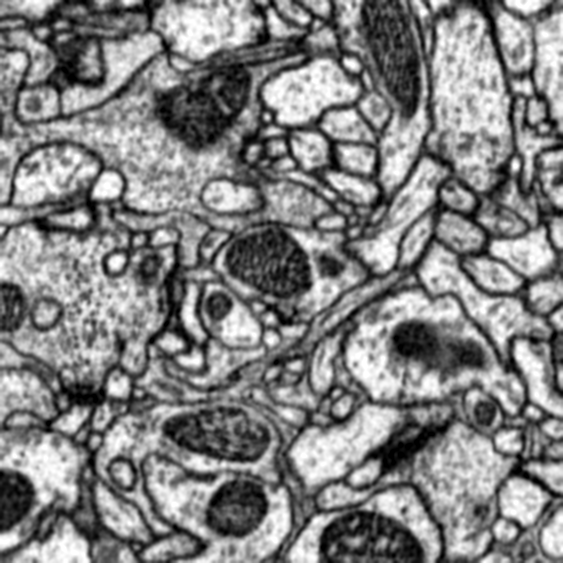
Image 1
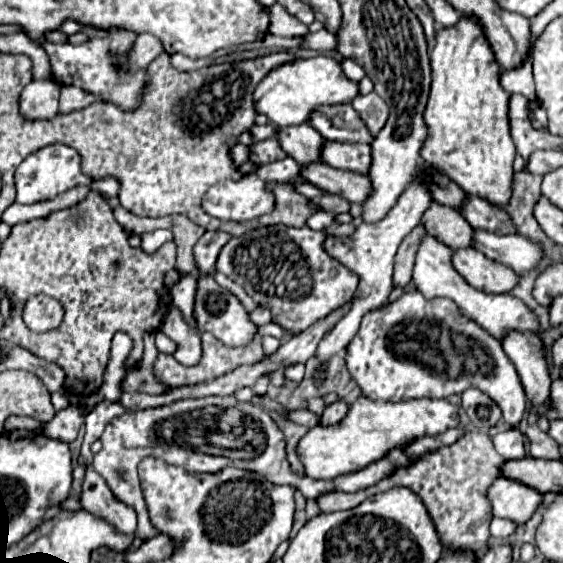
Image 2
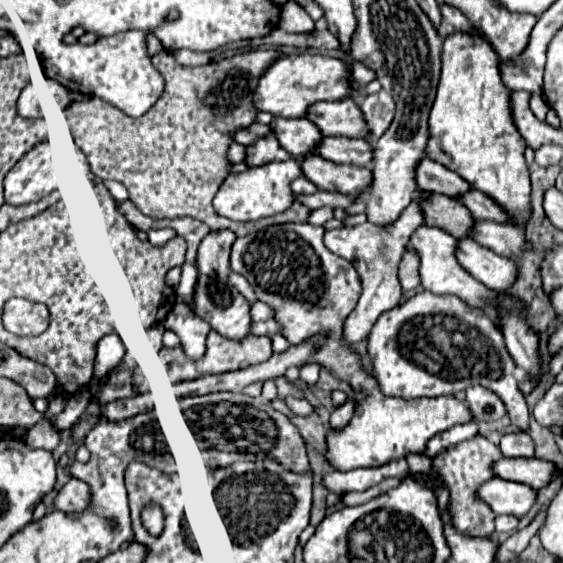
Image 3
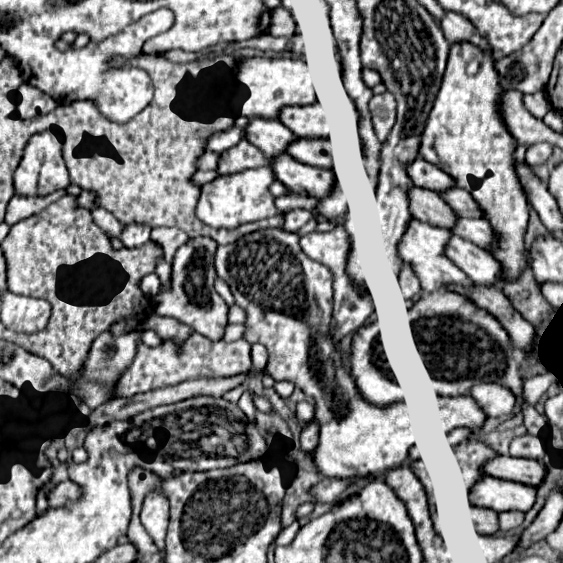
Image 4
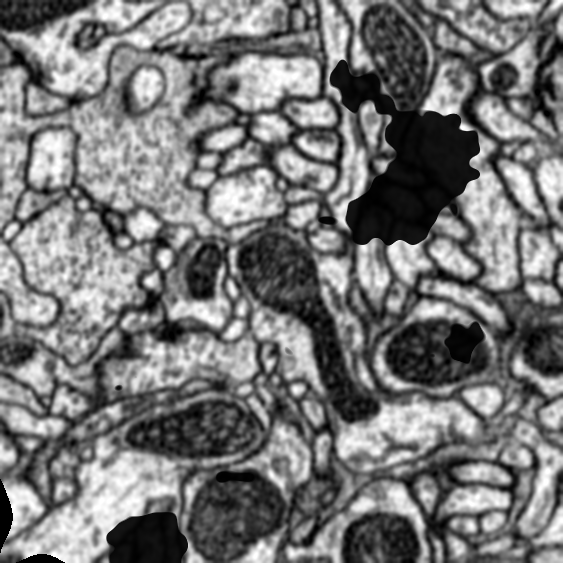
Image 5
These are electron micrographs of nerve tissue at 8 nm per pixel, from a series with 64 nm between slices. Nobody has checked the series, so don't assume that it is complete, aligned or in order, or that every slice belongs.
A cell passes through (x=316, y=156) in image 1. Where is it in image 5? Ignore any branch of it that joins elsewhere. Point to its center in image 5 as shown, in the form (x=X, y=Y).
(x=272, y=129)

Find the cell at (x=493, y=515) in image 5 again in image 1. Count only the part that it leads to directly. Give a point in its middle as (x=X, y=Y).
(x=504, y=531)

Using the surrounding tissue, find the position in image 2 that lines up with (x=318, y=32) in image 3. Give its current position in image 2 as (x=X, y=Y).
(x=311, y=34)

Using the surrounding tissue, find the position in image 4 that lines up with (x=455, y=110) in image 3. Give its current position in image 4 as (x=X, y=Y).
(x=457, y=110)

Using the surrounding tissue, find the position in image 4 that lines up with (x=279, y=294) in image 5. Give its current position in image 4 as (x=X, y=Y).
(x=268, y=297)

